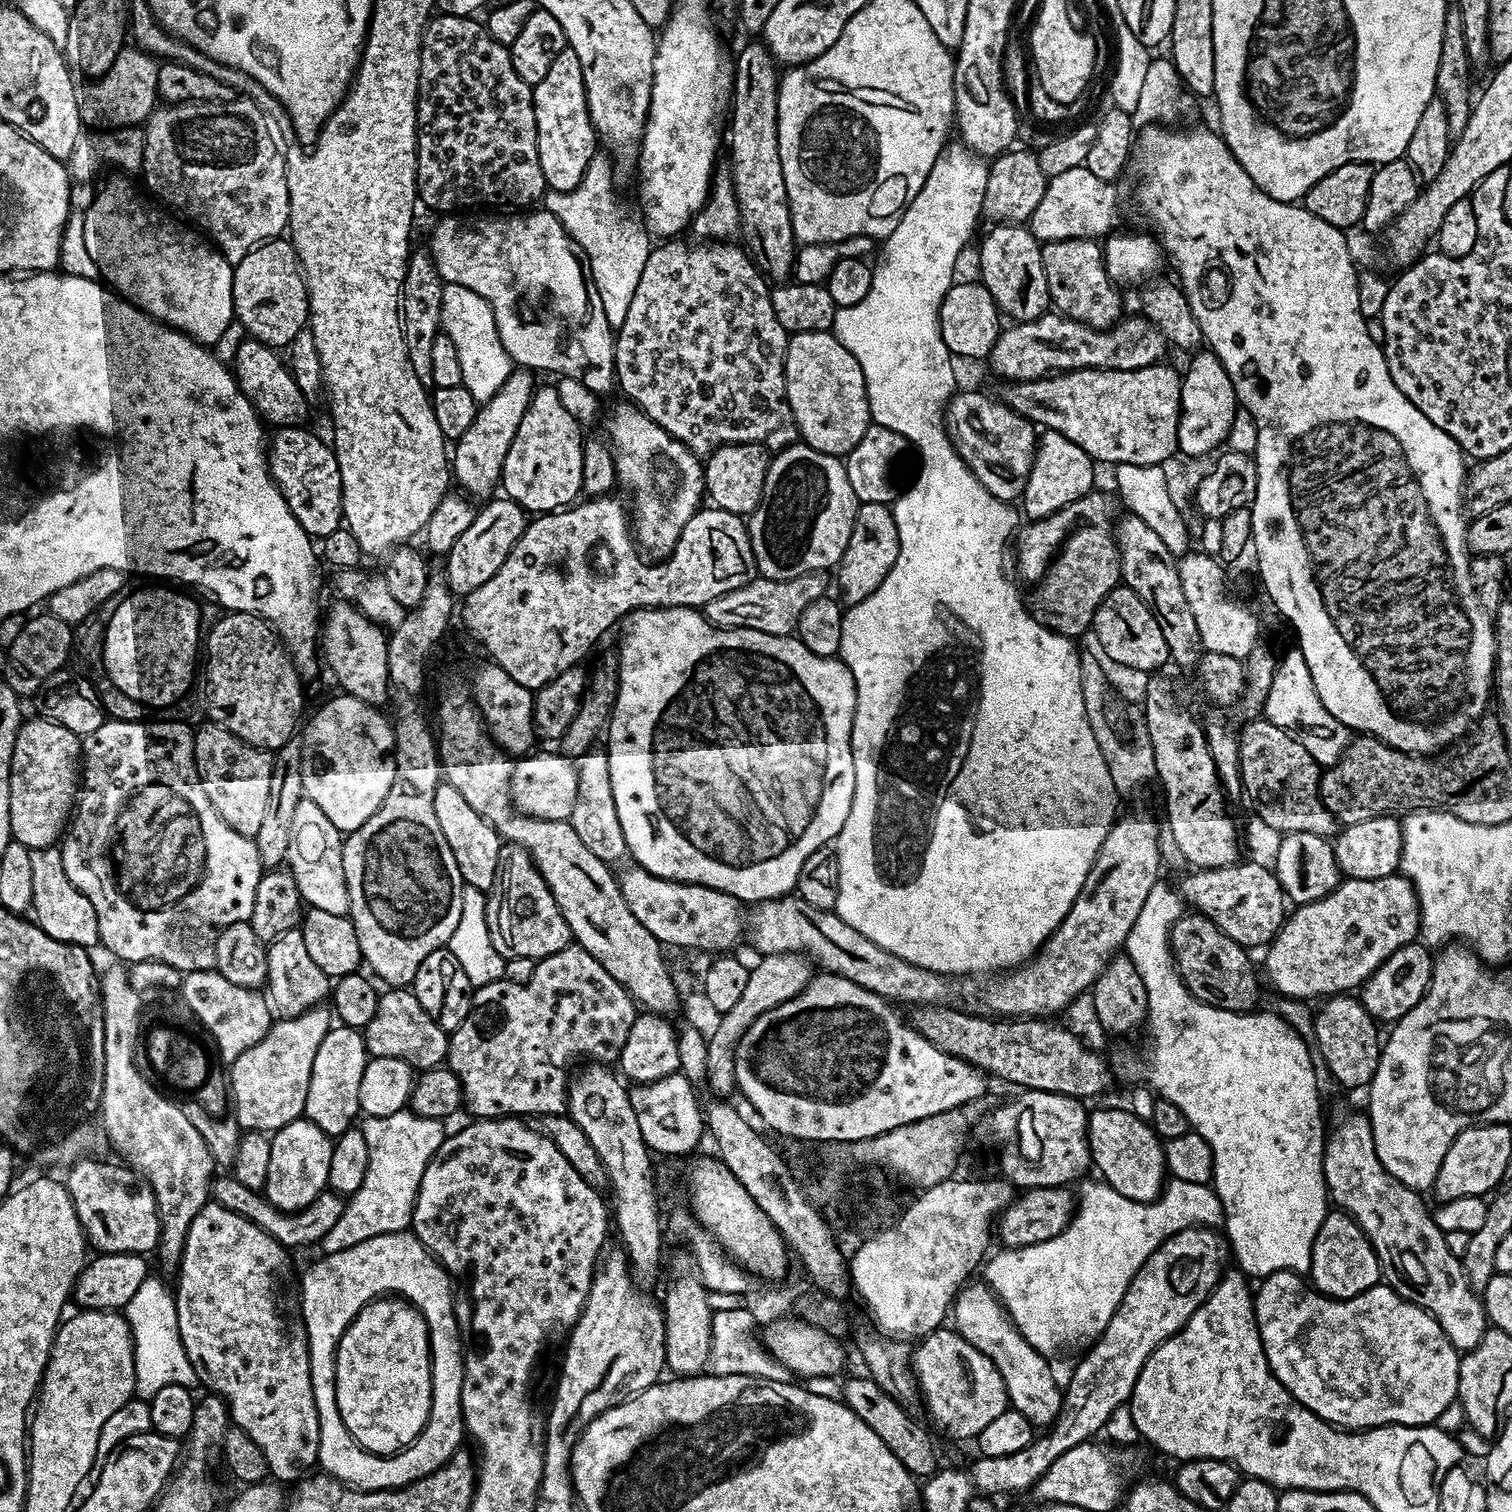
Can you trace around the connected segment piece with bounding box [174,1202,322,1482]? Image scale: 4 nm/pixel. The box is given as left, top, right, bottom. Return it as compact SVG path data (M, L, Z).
M215 1202L204 1205L202 1211L190 1222L190 1230L186 1234L186 1246L180 1259L178 1275L175 1277L174 1295L178 1310L178 1330L182 1334L182 1346L186 1346L186 1358L190 1358L190 1366L194 1366L194 1374L199 1383L204 1383L209 1393L222 1397L228 1404L231 1423L237 1428L246 1430L258 1446L262 1446L262 1454L266 1454L268 1471L277 1481L292 1480L296 1482L309 1471L311 1464L317 1463L318 1442L322 1429L318 1422L318 1410L314 1406L314 1388L310 1382L310 1358L308 1357L308 1338L303 1331L288 1332L284 1320L280 1317L280 1308L276 1305L276 1283L280 1280L280 1271L288 1260L289 1253L266 1230L262 1230L254 1222L242 1218L242 1214L234 1214L234 1210L226 1210L226 1206Z

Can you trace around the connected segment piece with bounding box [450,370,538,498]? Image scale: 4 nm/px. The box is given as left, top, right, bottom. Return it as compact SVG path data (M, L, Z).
M514 370L502 384L502 390L498 390L494 398L477 407L474 422L470 422L466 434L454 442L450 452L450 476L455 487L456 484L460 487L457 489L461 493L472 498L488 498L495 493L492 491L497 491L502 466L506 462L506 450L510 450L510 442L514 442L514 434L518 434L518 422L522 422L522 414L526 414L537 390L538 381L535 378L537 379L531 371Z

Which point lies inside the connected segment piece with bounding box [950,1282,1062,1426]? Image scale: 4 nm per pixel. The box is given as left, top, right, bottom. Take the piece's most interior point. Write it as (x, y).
(1031, 1387)

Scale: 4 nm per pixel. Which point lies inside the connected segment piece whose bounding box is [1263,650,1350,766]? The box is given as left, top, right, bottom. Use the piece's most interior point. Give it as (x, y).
(1293, 703)

